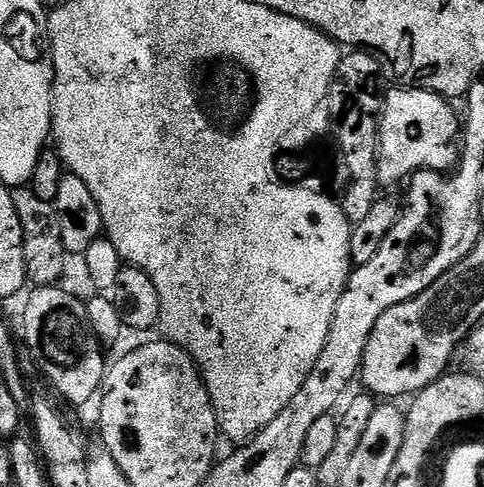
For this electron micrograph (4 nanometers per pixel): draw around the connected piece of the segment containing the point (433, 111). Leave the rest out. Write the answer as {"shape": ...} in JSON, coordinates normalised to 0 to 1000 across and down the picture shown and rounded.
{"shape":[[[808,179],[791,199],[773,324],[779,376],[810,382],[870,349],[928,355],[948,331],[946,242],[919,199],[872,183]]]}

